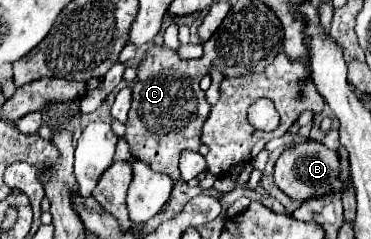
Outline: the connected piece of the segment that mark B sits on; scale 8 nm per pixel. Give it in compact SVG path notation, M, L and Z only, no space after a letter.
M307 141L295 143L281 153L281 157L275 163L273 179L275 185L293 201L303 203L315 197L327 197L331 193L343 193L347 183L339 179L341 175L341 161L339 153L325 147L321 142Z

